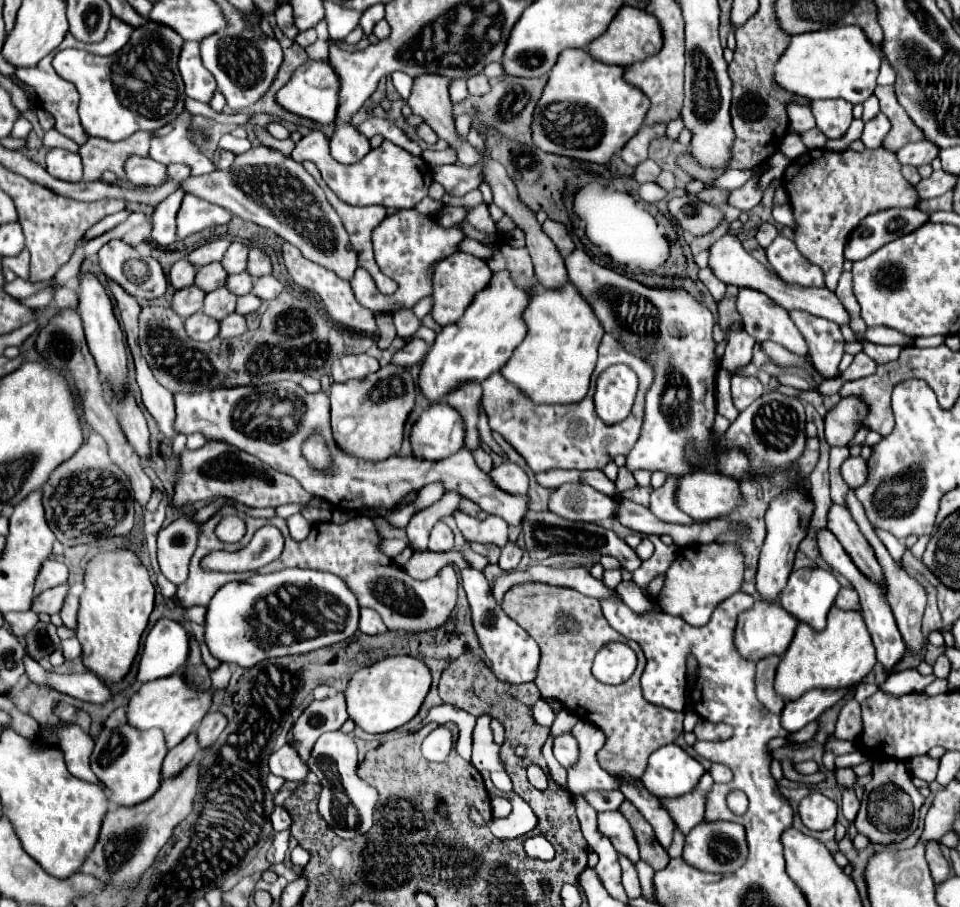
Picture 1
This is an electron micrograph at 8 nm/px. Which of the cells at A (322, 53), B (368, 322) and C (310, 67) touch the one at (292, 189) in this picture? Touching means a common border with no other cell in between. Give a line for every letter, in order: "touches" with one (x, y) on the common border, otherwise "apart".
A: apart
B: touches (314, 262)
C: apart

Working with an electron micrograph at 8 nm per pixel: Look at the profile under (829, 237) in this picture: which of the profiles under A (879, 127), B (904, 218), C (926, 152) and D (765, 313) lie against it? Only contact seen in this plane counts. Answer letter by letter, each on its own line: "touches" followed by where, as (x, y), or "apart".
A: touches (873, 148)
B: touches (871, 214)
C: touches (898, 159)
D: apart

